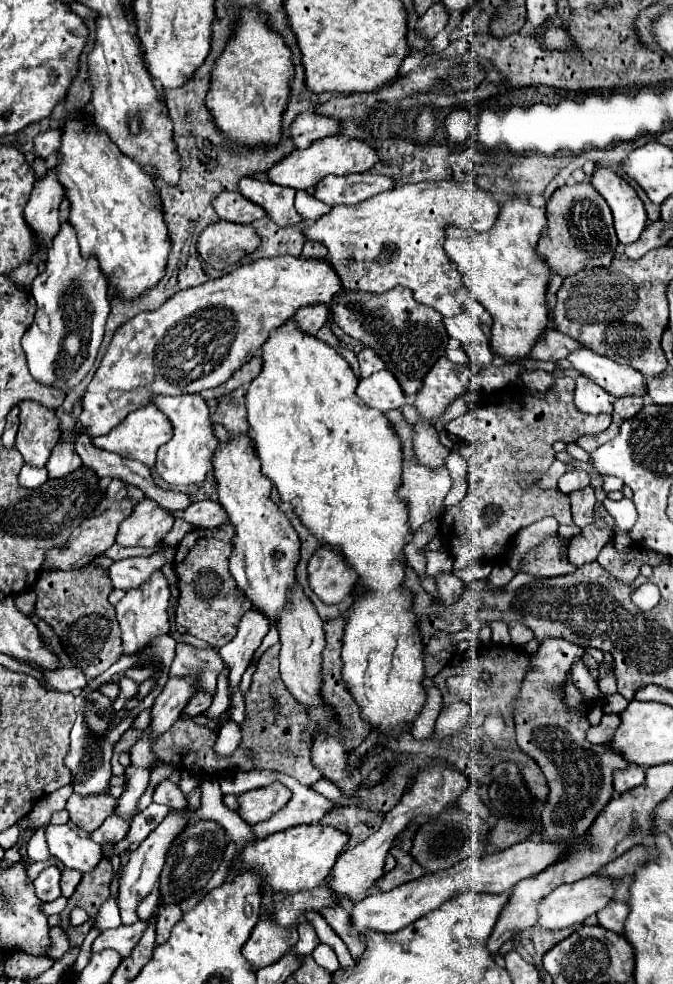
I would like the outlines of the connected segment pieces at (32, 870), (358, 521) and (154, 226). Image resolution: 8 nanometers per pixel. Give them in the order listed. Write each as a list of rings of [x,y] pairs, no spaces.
[[[52,857],[52,860],[45,862],[33,862],[27,868],[27,875],[30,881],[33,881],[39,873],[48,866],[53,866],[57,863],[56,857]]]
[[[288,319],[284,325],[280,325],[278,329],[274,329],[268,337],[268,341],[262,345],[262,369],[260,375],[256,375],[246,391],[246,411],[248,411],[248,423],[250,429],[254,431],[254,449],[260,457],[260,467],[262,473],[278,487],[282,501],[290,501],[294,503],[294,511],[298,513],[298,517],[302,519],[302,523],[326,545],[336,547],[342,551],[342,555],[346,557],[346,561],[358,571],[360,581],[356,587],[356,601],[352,605],[352,609],[348,611],[348,625],[346,625],[346,633],[344,633],[344,645],[342,645],[342,661],[344,661],[344,681],[348,683],[350,693],[354,695],[356,703],[362,709],[362,717],[366,717],[366,721],[372,727],[378,727],[380,733],[400,733],[406,725],[412,725],[416,721],[416,717],[422,711],[426,693],[422,689],[422,679],[424,679],[424,661],[422,661],[422,651],[424,645],[418,637],[418,629],[414,625],[414,613],[410,611],[410,593],[404,591],[402,587],[402,579],[404,579],[404,545],[406,539],[412,535],[412,531],[408,529],[408,507],[404,505],[404,501],[398,497],[398,481],[400,481],[400,473],[402,473],[402,449],[400,449],[400,441],[390,425],[390,421],[384,417],[382,411],[370,409],[366,407],[358,395],[356,395],[356,385],[358,379],[354,375],[354,371],[350,369],[350,365],[324,341],[320,341],[314,335],[304,333],[292,319]]]
[[[80,111],[64,125],[56,173],[66,187],[70,223],[78,233],[82,255],[94,255],[98,259],[108,283],[122,299],[140,297],[152,289],[158,279],[162,279],[170,253],[160,195],[154,189],[152,177],[146,175],[138,163],[120,153],[104,133],[98,133]]]

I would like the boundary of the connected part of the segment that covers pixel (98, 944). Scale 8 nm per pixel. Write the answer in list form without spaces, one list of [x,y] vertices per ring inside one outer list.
[[[138,921],[138,923],[134,923],[134,925],[128,925],[128,927],[120,925],[120,927],[116,927],[116,929],[106,929],[106,931],[102,931],[102,935],[94,941],[92,951],[98,953],[98,951],[104,951],[104,949],[114,949],[114,951],[118,951],[122,957],[128,957],[128,955],[132,953],[134,945],[138,943],[138,939],[142,937],[144,929],[146,929],[146,923],[142,923],[142,921]]]

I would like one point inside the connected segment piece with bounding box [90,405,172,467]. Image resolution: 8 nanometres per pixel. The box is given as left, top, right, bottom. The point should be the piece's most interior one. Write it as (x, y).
(138, 437)

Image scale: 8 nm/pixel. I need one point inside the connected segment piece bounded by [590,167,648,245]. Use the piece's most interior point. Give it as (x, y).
(630, 218)

